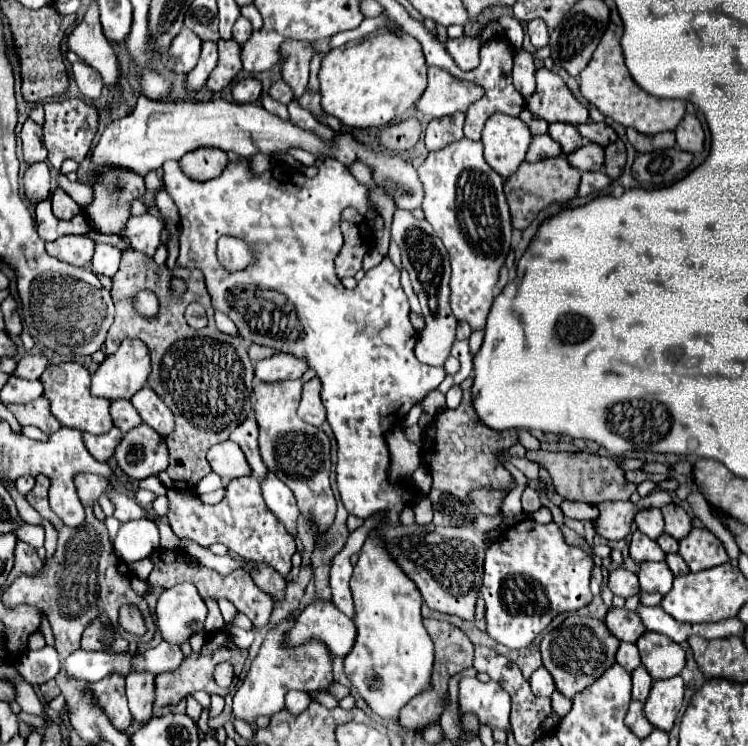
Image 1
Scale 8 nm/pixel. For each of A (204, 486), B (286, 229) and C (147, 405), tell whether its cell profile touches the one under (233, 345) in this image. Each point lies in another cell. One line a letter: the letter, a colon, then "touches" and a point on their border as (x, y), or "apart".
A: touches (201, 479)
B: touches (203, 280)
C: touches (166, 406)

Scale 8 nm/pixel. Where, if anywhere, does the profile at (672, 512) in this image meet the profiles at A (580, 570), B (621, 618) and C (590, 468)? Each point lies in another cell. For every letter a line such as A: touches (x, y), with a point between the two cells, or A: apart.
A: apart
B: apart
C: apart

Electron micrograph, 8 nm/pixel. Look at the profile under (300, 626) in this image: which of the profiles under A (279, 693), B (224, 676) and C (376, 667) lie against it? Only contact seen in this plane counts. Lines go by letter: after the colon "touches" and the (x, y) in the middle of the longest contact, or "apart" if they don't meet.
A: touches (305, 643)
B: apart
C: touches (355, 635)

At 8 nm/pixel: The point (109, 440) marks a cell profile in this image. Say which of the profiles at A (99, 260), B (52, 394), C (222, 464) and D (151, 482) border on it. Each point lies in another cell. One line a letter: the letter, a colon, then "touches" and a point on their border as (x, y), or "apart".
A: apart
B: touches (98, 434)
C: apart
D: apart

